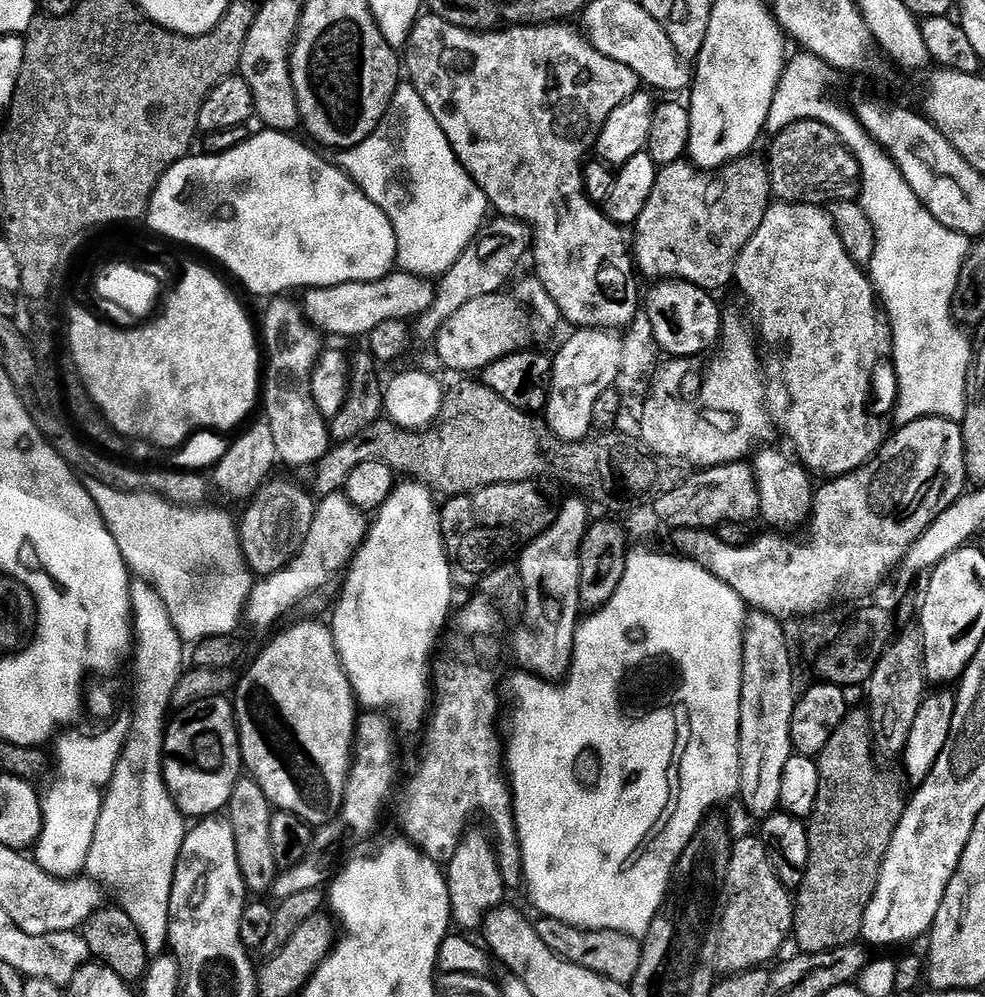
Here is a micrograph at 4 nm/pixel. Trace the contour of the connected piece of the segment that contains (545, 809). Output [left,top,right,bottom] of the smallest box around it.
[506,546,746,938]

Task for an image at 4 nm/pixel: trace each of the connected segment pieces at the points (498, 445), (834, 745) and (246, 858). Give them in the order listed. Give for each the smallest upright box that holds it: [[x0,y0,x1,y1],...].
[[310,378,686,514],[792,710,906,953],[226,775,278,893]]

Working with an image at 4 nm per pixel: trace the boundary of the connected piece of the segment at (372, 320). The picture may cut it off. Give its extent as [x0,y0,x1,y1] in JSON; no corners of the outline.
[300,270,434,338]

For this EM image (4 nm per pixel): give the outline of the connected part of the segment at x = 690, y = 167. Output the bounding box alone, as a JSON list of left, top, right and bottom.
[630,159,773,290]

